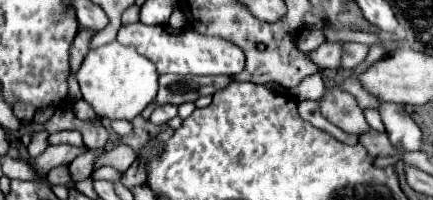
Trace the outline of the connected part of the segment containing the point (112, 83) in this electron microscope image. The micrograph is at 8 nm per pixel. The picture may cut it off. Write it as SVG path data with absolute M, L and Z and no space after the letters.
M117 41L107 43L95 51L89 51L77 71L77 81L83 99L93 107L93 111L109 121L115 119L135 119L157 95L157 71L155 65L139 55L133 47L125 47Z

